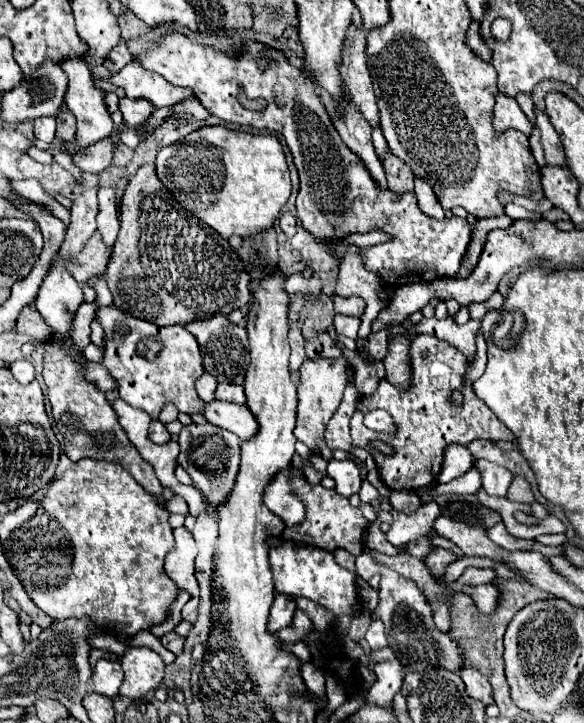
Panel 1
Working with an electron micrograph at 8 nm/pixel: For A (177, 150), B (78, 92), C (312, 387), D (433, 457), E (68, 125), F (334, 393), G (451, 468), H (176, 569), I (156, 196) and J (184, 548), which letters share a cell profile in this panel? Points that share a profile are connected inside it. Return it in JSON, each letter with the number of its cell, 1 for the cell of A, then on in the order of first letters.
{"A":1,"B":2,"C":3,"D":4,"E":5,"F":3,"G":6,"H":7,"I":8,"J":7}

